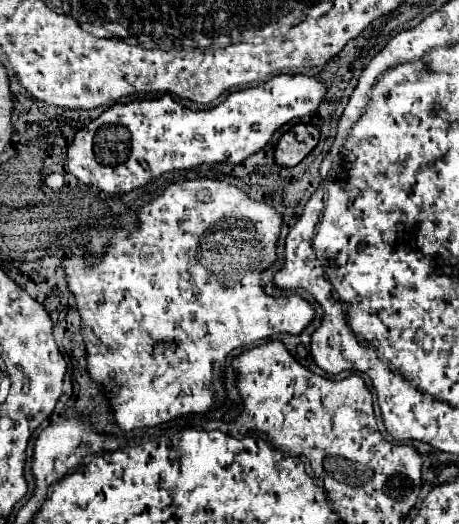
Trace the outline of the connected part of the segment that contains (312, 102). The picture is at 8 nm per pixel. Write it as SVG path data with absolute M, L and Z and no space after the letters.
M276 75L264 85L242 89L230 93L226 101L212 109L192 111L170 95L162 95L156 99L136 99L132 103L116 103L108 107L100 117L84 125L76 131L74 139L68 145L68 171L76 175L82 183L94 185L106 193L132 191L150 183L164 171L172 169L192 169L202 163L242 163L248 155L258 153L272 135L292 119L302 119L310 113L316 113L320 103L326 99L328 83L314 75Z

